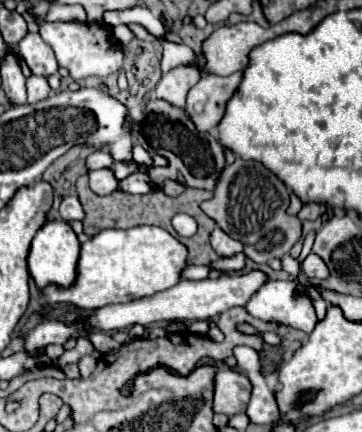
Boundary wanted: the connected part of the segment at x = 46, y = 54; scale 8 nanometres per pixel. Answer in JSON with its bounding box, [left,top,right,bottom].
[17,32,59,76]

